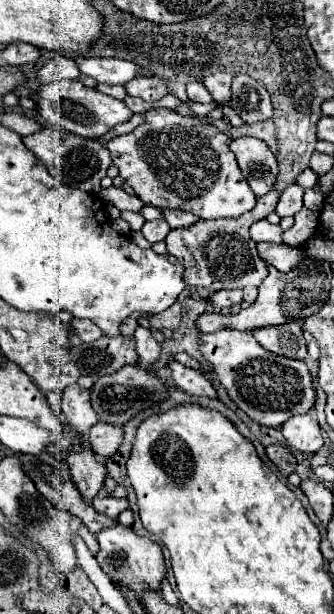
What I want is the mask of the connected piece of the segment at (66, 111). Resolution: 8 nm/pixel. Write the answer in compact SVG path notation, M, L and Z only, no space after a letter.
M60 80L60 82L40 86L36 106L40 116L46 122L56 124L58 128L64 128L82 138L98 138L106 134L114 124L132 118L132 110L122 100L116 100L100 92L98 88L88 88L80 80Z

